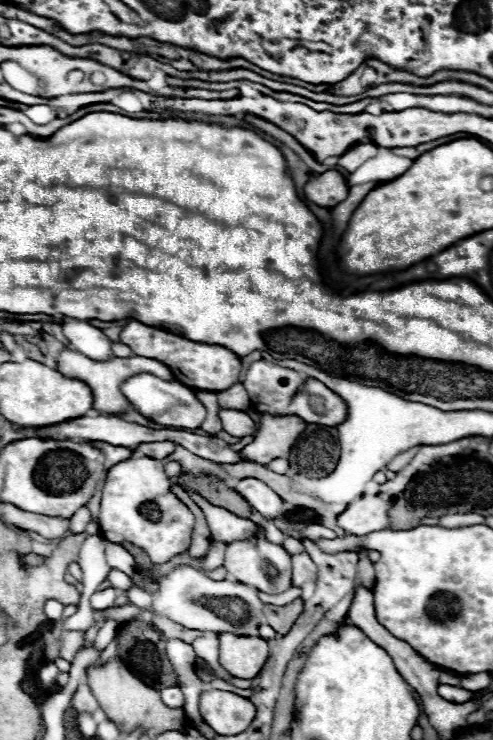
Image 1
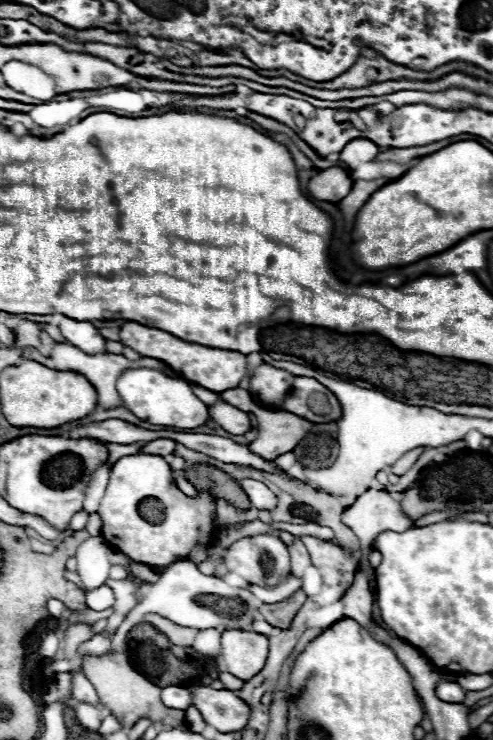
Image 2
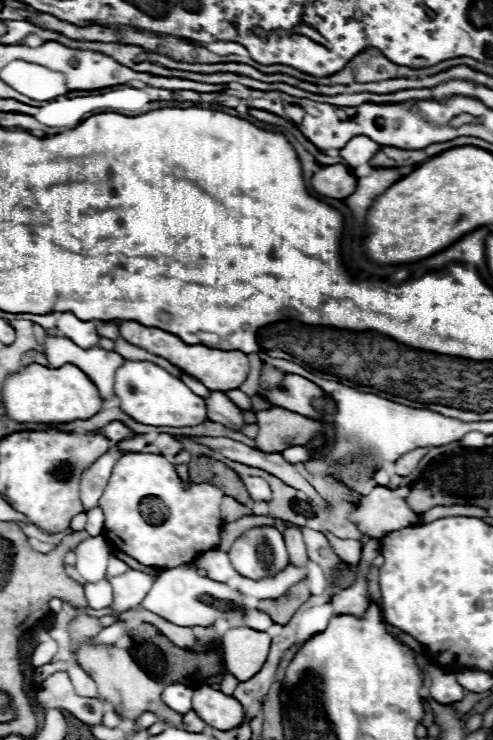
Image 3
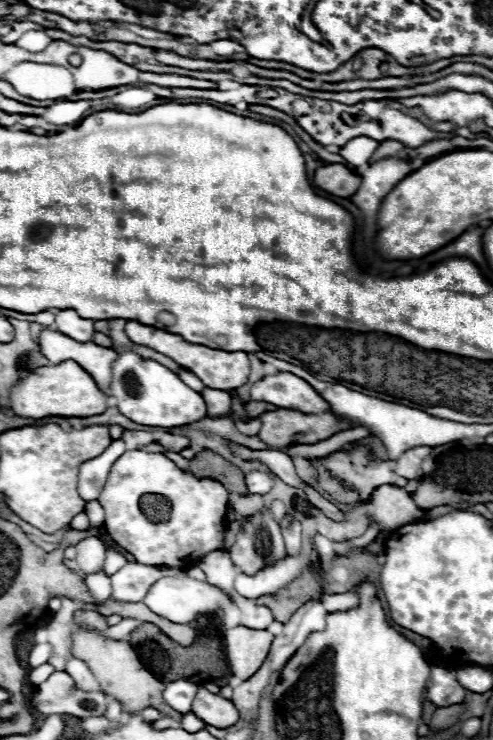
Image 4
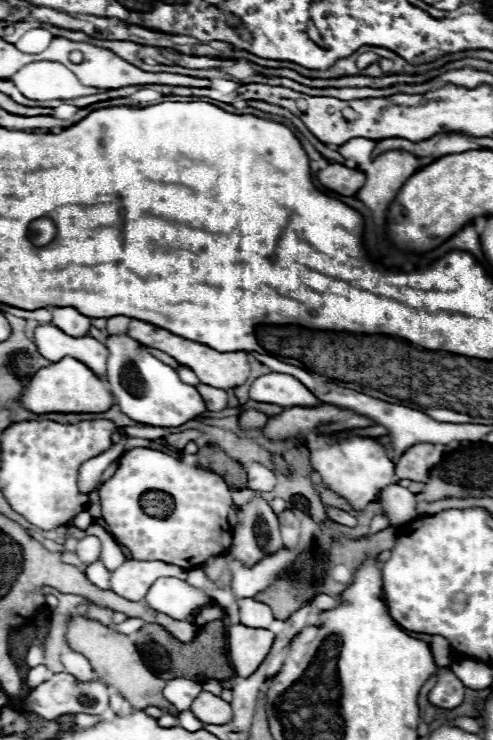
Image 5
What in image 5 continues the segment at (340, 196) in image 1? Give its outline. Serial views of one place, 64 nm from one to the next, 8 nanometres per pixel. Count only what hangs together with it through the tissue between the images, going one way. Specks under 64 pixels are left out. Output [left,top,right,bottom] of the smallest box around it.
[316,164,366,196]

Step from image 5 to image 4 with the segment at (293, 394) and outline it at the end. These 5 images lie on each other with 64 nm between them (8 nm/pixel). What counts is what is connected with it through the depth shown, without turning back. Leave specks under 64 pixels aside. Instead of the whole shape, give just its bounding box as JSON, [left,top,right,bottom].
[250,372,330,414]

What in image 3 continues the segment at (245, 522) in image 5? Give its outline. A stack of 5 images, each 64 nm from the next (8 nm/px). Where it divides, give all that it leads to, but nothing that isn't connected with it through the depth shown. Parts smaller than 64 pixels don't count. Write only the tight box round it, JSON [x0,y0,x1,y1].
[228,528,288,580]

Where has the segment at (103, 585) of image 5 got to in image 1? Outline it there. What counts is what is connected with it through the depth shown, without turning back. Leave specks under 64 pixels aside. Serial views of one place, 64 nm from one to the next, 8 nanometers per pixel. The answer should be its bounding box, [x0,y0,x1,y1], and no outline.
[90,588,116,610]

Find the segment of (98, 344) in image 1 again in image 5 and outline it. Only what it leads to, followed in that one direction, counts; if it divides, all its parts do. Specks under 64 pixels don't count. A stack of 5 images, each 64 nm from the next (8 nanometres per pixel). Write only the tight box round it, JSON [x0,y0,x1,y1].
[52,308,92,338]

